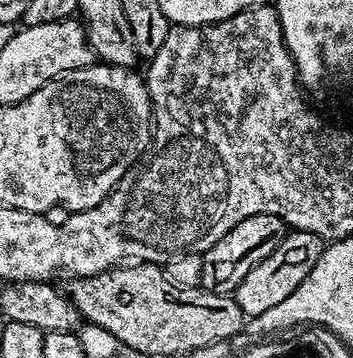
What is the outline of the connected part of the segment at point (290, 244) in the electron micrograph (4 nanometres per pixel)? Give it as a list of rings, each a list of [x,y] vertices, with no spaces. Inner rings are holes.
[[[291,229],[285,240],[276,248],[276,252],[272,252],[268,260],[260,260],[260,264],[256,264],[256,268],[252,268],[252,272],[248,272],[244,280],[240,280],[232,295],[234,303],[242,309],[247,319],[261,319],[268,312],[268,308],[288,300],[288,296],[292,296],[292,292],[300,288],[308,272],[316,268],[316,260],[320,260],[323,249],[323,239],[317,238],[312,232]]]

